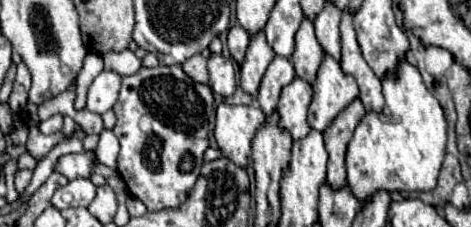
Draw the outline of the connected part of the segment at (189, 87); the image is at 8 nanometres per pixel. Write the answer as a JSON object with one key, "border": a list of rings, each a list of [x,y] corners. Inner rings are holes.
{"border":[[[159,65],[153,69],[141,67],[137,73],[121,79],[121,93],[113,111],[117,115],[113,131],[121,143],[117,171],[123,177],[129,193],[143,201],[149,211],[179,207],[195,185],[203,165],[203,153],[209,147],[209,125],[211,117],[215,115],[211,87],[187,77],[179,65]]]}

